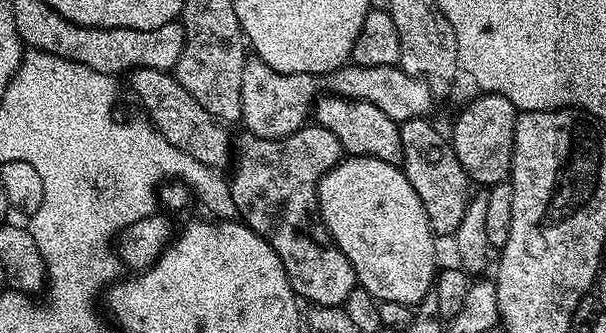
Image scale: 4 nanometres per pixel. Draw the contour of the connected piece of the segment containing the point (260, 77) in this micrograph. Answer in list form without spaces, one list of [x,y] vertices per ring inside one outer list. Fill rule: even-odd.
[[[251,56],[244,67],[242,80],[241,124],[258,137],[276,139],[287,137],[307,124],[312,106],[319,96],[319,78],[312,73],[277,73],[256,56]]]

